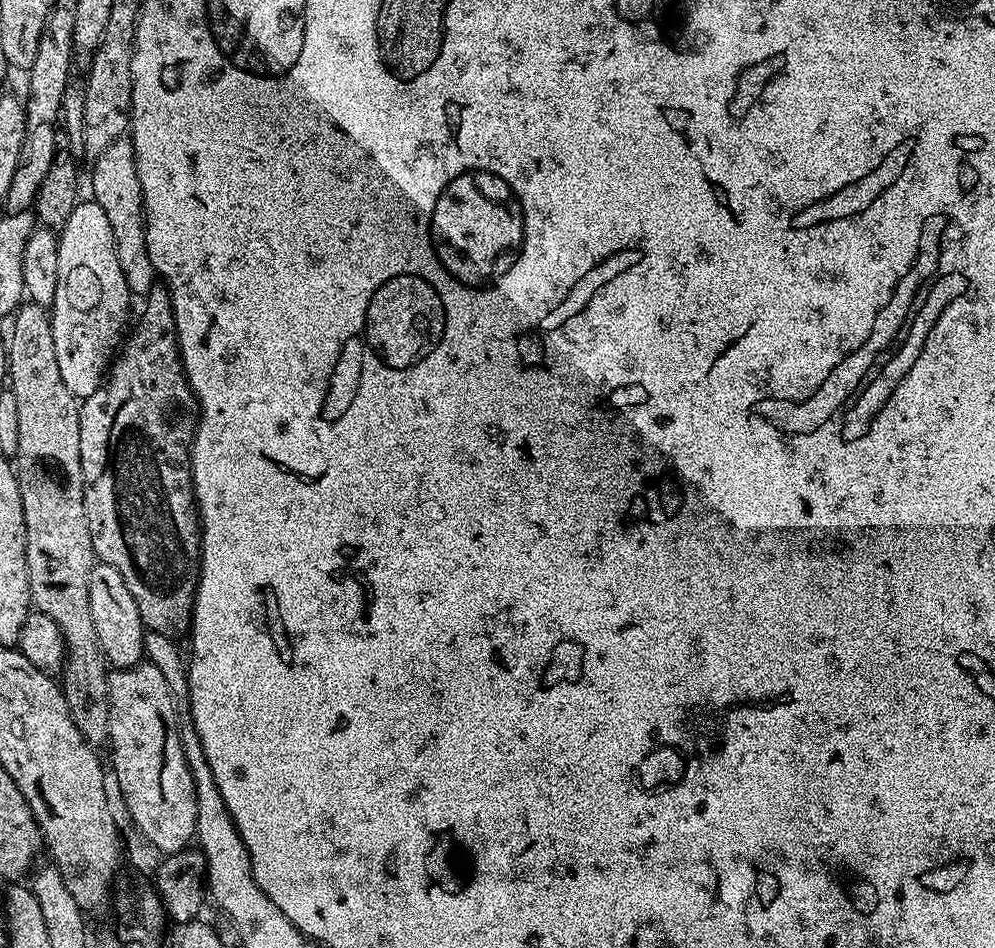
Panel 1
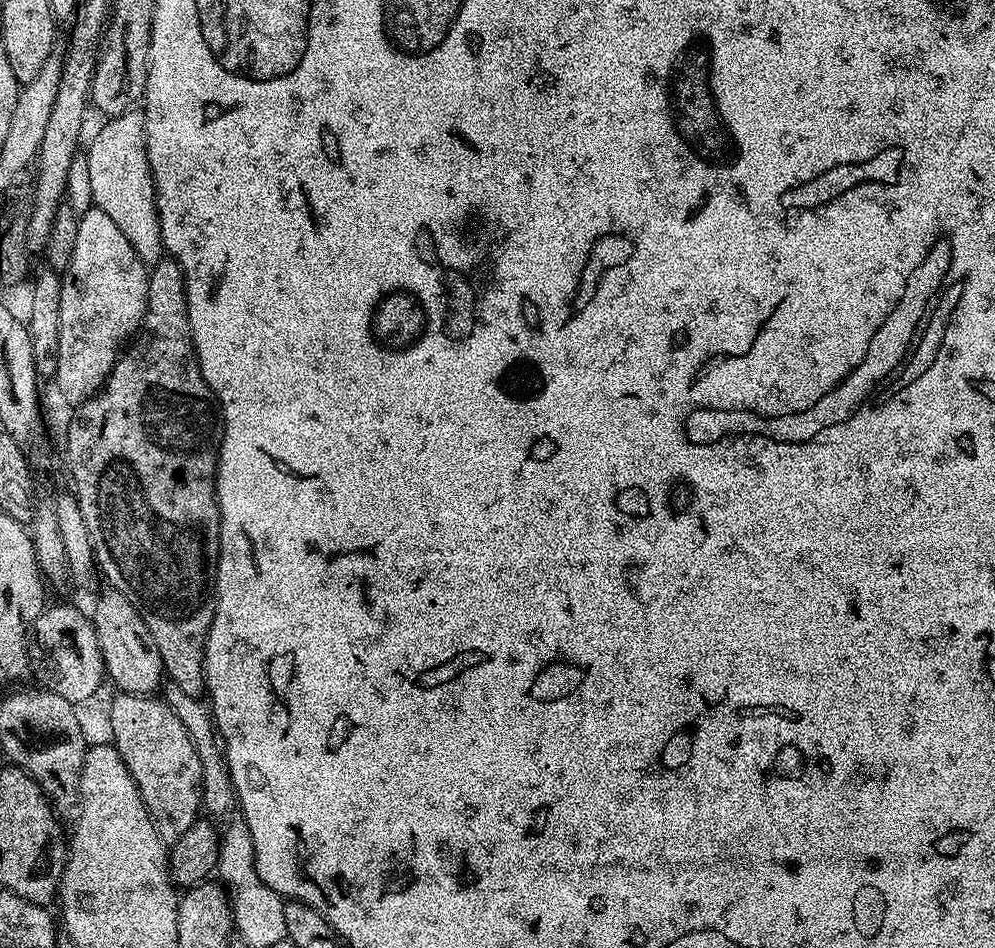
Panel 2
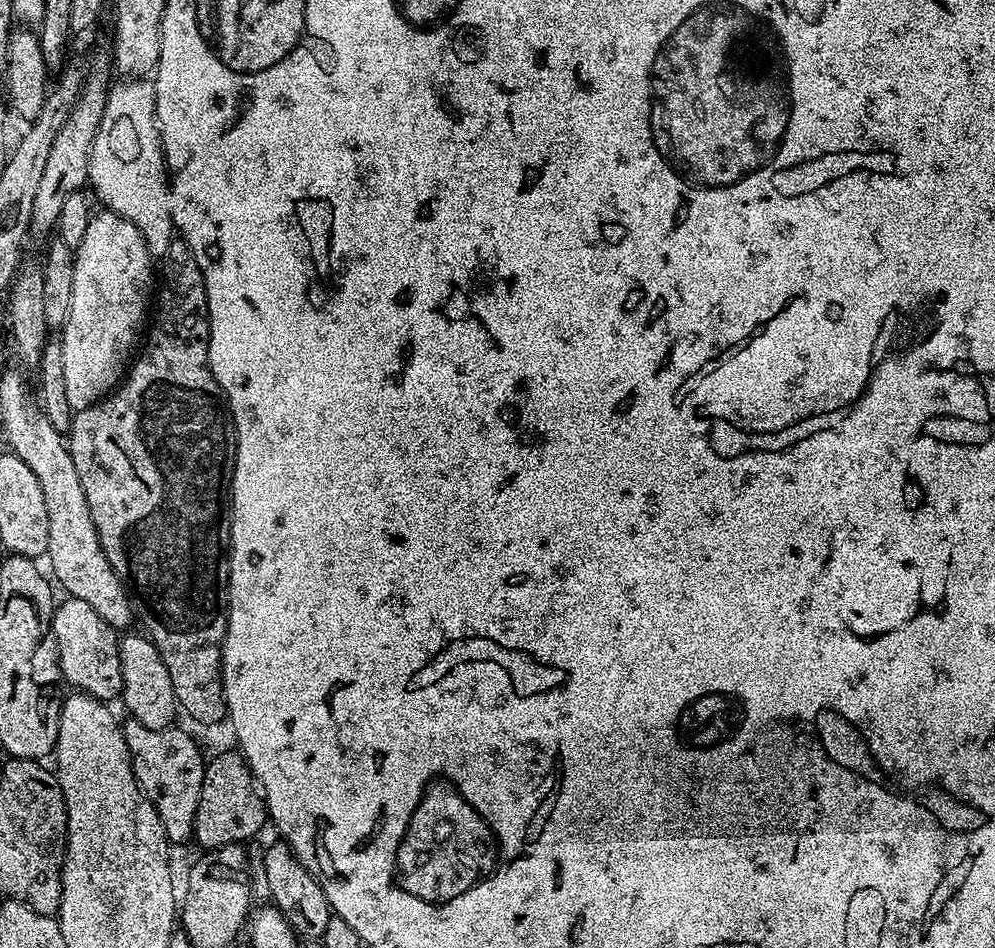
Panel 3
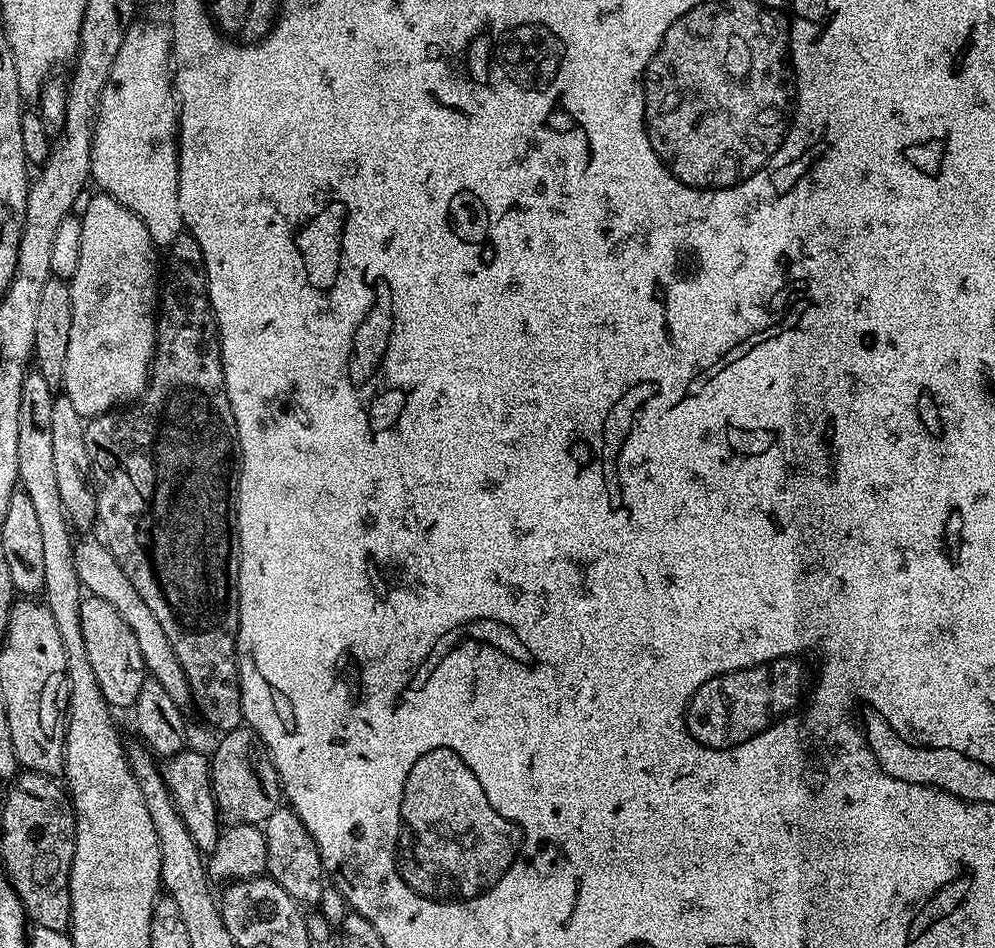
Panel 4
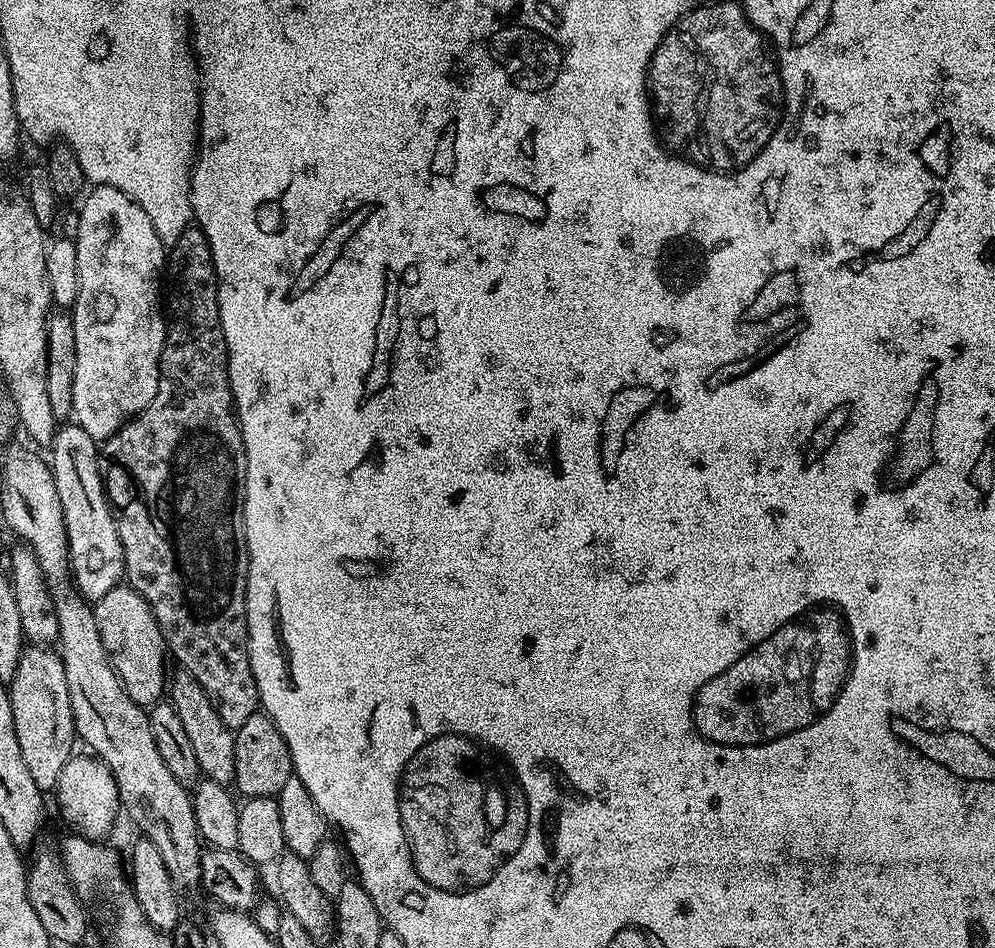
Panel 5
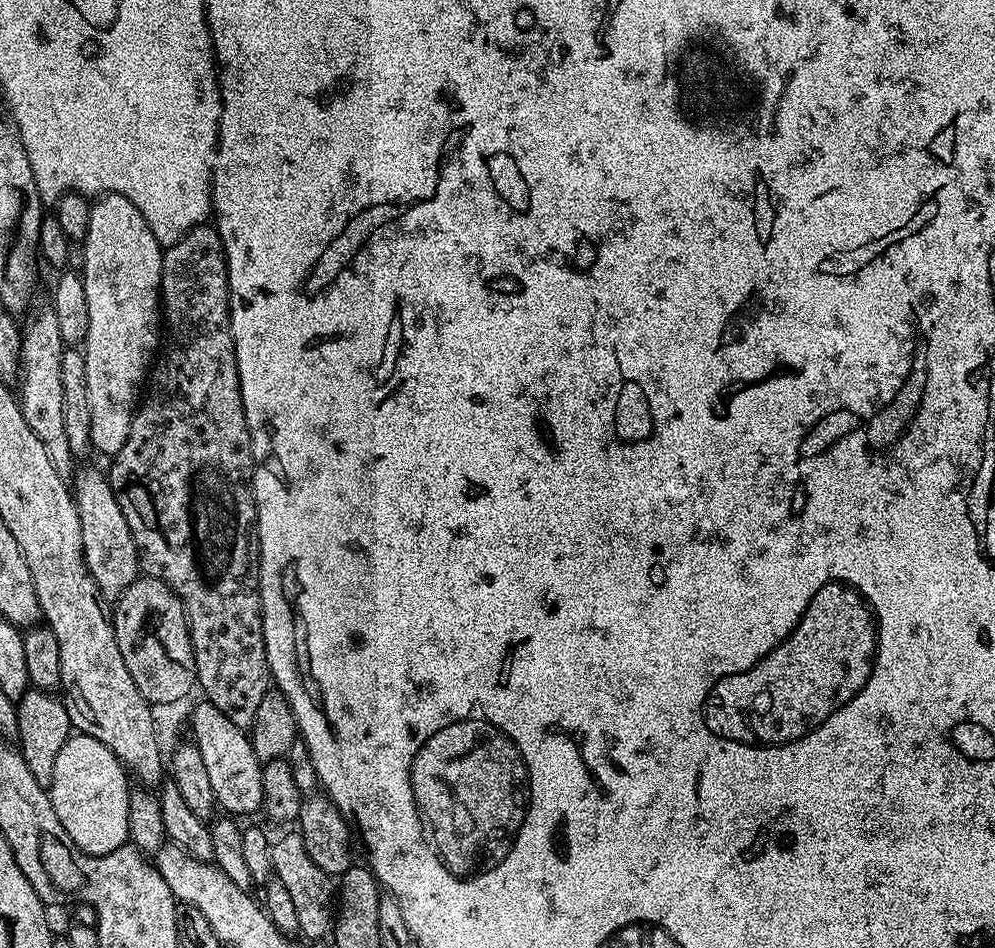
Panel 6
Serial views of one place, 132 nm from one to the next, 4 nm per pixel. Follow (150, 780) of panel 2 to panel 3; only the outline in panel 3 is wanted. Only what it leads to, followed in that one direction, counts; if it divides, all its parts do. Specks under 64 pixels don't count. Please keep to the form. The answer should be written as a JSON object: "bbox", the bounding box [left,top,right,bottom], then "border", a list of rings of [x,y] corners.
{"bbox":[123,720,206,845],"border":[[[137,720],[123,721],[124,737],[132,759],[132,769],[144,797],[158,810],[164,832],[173,845],[193,839],[192,827],[198,814],[198,798],[202,794],[202,778],[206,756],[179,726],[147,728]]]}

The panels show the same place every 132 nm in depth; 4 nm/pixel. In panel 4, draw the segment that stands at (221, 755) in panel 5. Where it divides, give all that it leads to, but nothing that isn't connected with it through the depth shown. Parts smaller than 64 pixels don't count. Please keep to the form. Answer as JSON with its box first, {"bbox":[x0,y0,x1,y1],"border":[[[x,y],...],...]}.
{"bbox":[75,540,192,710],"border":[[[84,540],[75,545],[76,570],[80,579],[80,587],[87,595],[102,598],[102,602],[110,602],[118,614],[122,614],[122,622],[134,630],[134,638],[138,647],[142,650],[142,658],[147,675],[158,682],[160,686],[166,686],[166,694],[174,698],[174,702],[181,710],[187,709],[192,704],[192,687],[188,685],[186,674],[182,670],[182,662],[178,662],[178,654],[174,654],[174,646],[170,646],[170,638],[162,630],[158,618],[150,611],[150,606],[142,602],[142,594],[134,590],[130,578],[118,566],[111,547],[107,543],[99,544],[96,540]]]}

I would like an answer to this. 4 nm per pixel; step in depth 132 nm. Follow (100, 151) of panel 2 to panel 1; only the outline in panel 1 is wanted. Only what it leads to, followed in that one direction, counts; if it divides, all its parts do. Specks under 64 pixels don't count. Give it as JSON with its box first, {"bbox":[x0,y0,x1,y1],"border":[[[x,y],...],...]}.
{"bbox":[91,138,158,298],"border":[[[121,138],[115,140],[110,146],[106,146],[106,150],[91,167],[91,199],[95,200],[98,206],[102,206],[106,219],[110,221],[110,230],[114,230],[118,266],[122,266],[122,274],[126,274],[126,286],[129,293],[133,297],[143,298],[157,283],[158,277],[150,262],[150,254],[146,250],[142,182],[138,182],[138,170],[134,162],[131,139]]]}

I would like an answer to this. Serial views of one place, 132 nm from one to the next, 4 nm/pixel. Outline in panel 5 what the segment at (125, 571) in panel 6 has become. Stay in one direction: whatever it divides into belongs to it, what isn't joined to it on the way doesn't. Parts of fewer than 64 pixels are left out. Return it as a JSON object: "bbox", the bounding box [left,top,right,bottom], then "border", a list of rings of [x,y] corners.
{"bbox":[50,422,126,602],"border":[[[64,422],[56,429],[50,451],[52,477],[66,526],[70,576],[75,591],[85,601],[95,602],[102,598],[102,594],[110,594],[110,590],[121,587],[126,576],[116,518],[113,509],[108,509],[108,500],[104,497],[106,480],[104,484],[100,477],[98,441],[90,438],[90,434],[86,434],[86,430],[82,430],[82,426],[75,422]]]}

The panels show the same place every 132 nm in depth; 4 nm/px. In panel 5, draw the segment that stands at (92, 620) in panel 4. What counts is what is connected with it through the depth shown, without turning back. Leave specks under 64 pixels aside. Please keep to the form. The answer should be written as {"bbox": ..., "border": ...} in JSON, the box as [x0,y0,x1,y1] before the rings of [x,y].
{"bbox":[92,586,166,706],"border":[[[121,586],[110,590],[110,594],[102,594],[102,598],[95,601],[92,614],[97,626],[98,638],[108,655],[109,662],[112,663],[113,670],[115,670],[116,675],[123,682],[126,694],[130,694],[132,701],[141,706],[151,706],[161,703],[163,696],[160,695],[163,692],[165,695],[166,692],[166,672],[164,676],[166,645],[162,630],[152,613],[152,607],[133,588]]]}

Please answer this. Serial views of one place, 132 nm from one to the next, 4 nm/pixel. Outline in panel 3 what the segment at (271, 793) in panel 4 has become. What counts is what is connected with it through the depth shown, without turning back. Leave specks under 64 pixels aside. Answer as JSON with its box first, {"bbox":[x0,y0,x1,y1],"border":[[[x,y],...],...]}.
{"bbox":[192,751,266,849],"border":[[[239,751],[220,752],[216,757],[209,759],[204,766],[202,778],[202,794],[198,798],[198,814],[194,818],[192,835],[195,843],[201,844],[201,849],[221,848],[227,844],[244,844],[251,836],[256,836],[266,828],[266,805],[254,783],[252,771]]]}

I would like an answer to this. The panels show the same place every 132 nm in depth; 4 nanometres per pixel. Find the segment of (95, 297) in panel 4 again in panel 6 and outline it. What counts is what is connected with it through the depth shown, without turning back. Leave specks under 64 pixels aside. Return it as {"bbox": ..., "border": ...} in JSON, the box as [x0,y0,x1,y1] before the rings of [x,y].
{"bbox":[82,192,164,458],"border":[[[117,192],[101,195],[91,205],[90,222],[82,247],[82,275],[86,286],[86,307],[90,313],[90,326],[82,342],[86,362],[86,398],[90,401],[90,438],[95,451],[100,451],[107,458],[114,458],[118,450],[126,446],[126,438],[130,438],[130,426],[142,400],[142,389],[162,340],[160,275],[164,252],[161,244],[154,238],[146,218],[142,218],[138,206],[134,206],[130,198]]]}

